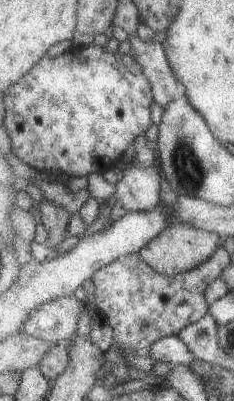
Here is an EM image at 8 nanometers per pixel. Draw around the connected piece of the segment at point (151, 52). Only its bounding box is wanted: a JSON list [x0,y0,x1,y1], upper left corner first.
[129,33,186,112]

